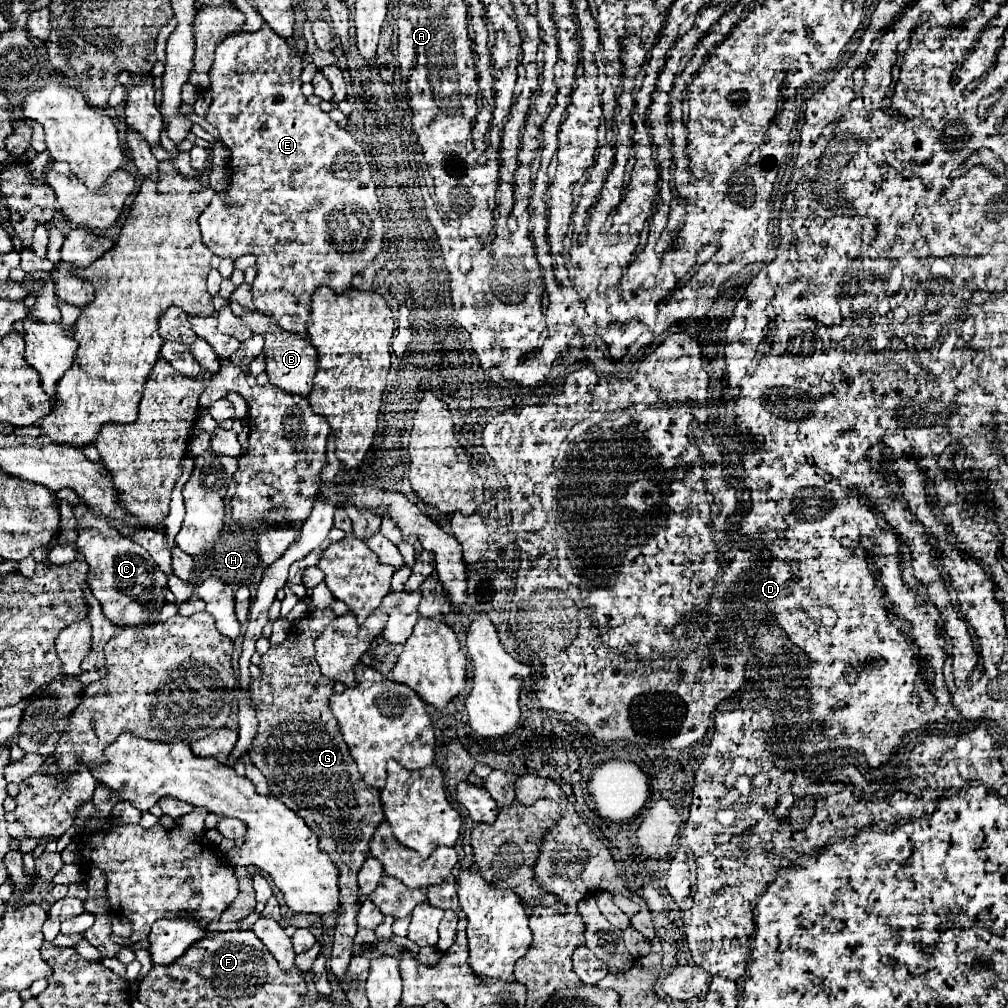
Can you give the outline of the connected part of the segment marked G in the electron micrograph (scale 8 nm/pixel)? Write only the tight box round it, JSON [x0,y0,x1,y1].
[249,608,383,978]

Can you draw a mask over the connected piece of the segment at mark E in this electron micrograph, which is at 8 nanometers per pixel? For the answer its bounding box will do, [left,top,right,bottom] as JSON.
[199,24,383,338]

